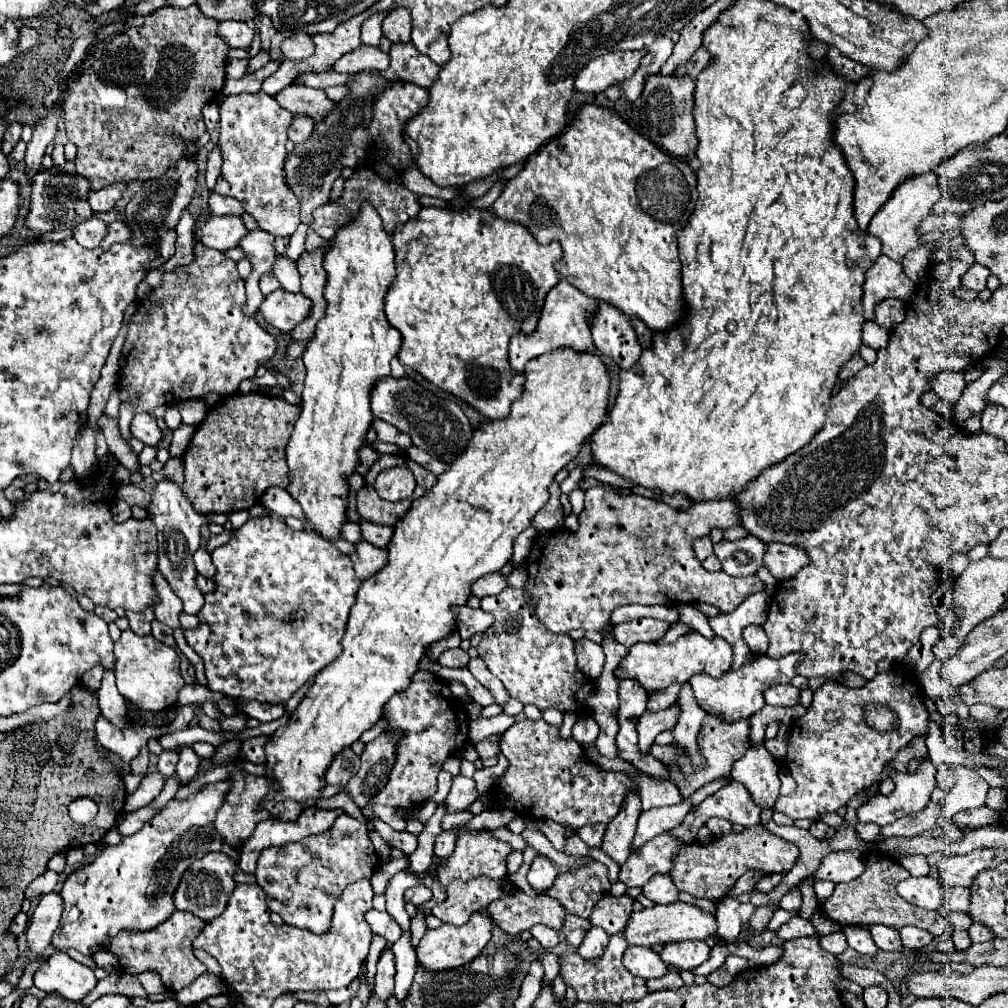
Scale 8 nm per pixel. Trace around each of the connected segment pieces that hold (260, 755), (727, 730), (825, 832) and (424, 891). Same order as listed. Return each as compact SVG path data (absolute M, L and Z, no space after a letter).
M257 736L257 738L249 738L249 740L243 742L241 750L243 750L243 754L247 756L249 762L253 762L253 764L265 764L265 752L263 752L263 748L267 744L267 738L269 736Z
M707 716L701 724L701 734L697 738L697 744L701 748L701 754L707 758L707 768L695 768L693 776L685 776L685 782L679 784L679 791L686 800L697 790L701 788L705 782L711 782L719 776L729 776L731 772L731 764L735 760L739 760L739 756L743 756L743 752L747 752L749 748L749 720L737 720L731 724L723 724L723 720L719 720L719 716Z
M821 820L813 822L811 828L809 828L809 832L811 832L811 836L815 836L817 840L829 840L829 838L833 838L833 834L835 834L835 830L833 830L831 826L823 824Z
M419 884L419 886L415 886L415 888L409 888L409 890L405 892L405 900L413 902L415 906L419 906L421 902L427 902L427 900L431 900L431 890L429 890L429 888L425 888L423 884Z

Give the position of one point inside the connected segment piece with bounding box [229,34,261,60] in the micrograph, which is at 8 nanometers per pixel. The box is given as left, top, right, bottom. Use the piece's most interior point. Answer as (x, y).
(246, 53)

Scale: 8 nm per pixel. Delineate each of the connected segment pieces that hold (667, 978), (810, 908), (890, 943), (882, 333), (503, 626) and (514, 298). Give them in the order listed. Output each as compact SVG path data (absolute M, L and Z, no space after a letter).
M667 972L663 978L657 980L647 980L647 990L655 992L655 990L675 990L683 986L683 980L679 976L679 972Z
M811 878L803 880L803 884L799 886L799 890L802 894L802 905L799 910L799 916L810 920L818 908L818 902L813 888L813 882L811 882Z
M873 924L869 932L881 950L885 950L885 952L901 952L903 950L899 932L895 928L887 928L883 924Z
M869 320L869 322L863 324L861 340L863 340L863 344L879 350L879 348L885 348L885 344L887 344L887 340L889 340L889 332Z
M505 588L501 594L485 596L481 610L491 612L495 622L483 634L477 650L491 674L503 682L509 696L523 704L535 704L539 710L555 706L561 712L577 714L577 702L583 706L583 700L595 692L595 680L577 668L573 640L567 634L547 630L527 606L523 590Z
M421 208L421 212L417 214L417 218L399 224L395 234L393 234L393 248L395 248L395 268L397 268L397 276L385 296L385 314L391 326L395 326L401 336L403 336L403 346L399 352L399 360L403 366L409 366L413 370L417 370L425 380L429 380L431 384L435 384L437 388L451 392L453 396L459 396L461 400L465 400L467 404L471 404L477 412L481 412L483 416L487 416L489 420L495 418L505 418L511 412L511 404L523 394L523 380L525 376L519 372L513 372L509 366L509 342L513 334L531 334L537 328L539 322L539 314L543 308L543 300L547 296L547 292L559 282L559 272L555 270L555 264L561 260L561 246L557 242L551 242L547 246L539 244L533 234L517 224L517 222L507 222L499 216L495 216L489 210L479 210L479 208L467 208L461 212L453 212L449 208Z

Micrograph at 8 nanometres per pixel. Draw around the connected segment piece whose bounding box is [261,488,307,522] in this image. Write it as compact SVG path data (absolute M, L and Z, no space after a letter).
M268 488L263 494L263 506L267 506L273 514L280 518L293 516L307 522L300 504L282 488Z

